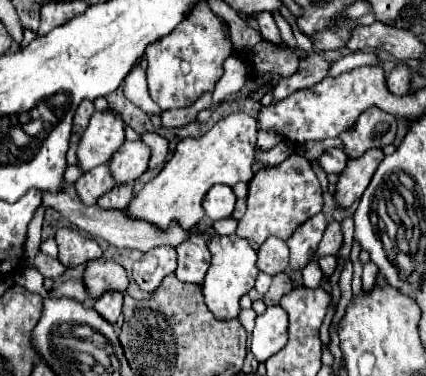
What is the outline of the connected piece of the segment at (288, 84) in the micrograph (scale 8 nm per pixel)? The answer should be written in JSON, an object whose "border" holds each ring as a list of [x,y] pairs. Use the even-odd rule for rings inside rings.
{"border":[[[315,52],[311,56],[305,56],[299,62],[299,68],[295,74],[291,74],[289,78],[281,78],[281,82],[273,88],[273,102],[289,96],[291,92],[299,90],[299,88],[309,88],[317,82],[321,82],[327,72],[331,68],[331,62],[325,60],[323,52]]]}

